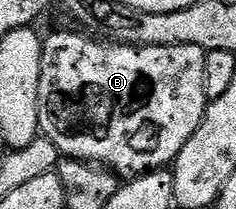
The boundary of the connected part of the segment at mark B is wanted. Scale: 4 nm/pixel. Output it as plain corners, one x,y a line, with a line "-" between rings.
54,34
43,41
39,131
56,144
59,155
97,164
122,176
169,167
204,120
208,105
204,92
206,51
199,46
107,44
82,34

